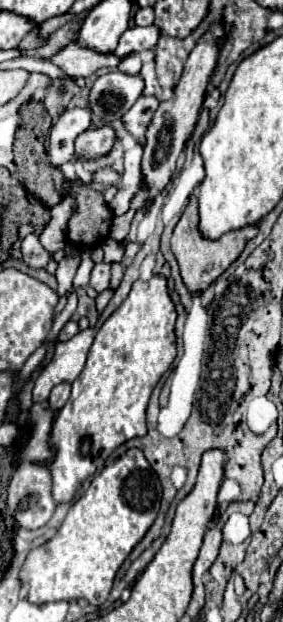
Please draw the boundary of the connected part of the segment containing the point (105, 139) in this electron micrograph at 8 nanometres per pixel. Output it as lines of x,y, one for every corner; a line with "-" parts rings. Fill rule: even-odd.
103,126
97,130
85,130
75,142
75,152
83,160
91,160
95,156
107,154
115,142
115,132
111,126

